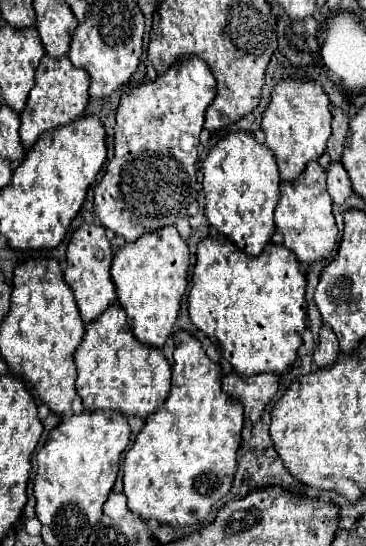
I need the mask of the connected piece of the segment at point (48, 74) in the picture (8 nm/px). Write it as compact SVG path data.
M46 54L34 74L34 88L30 90L24 112L20 114L20 120L22 120L20 138L24 138L22 146L26 150L30 150L34 146L34 142L38 140L40 132L70 124L72 120L82 116L84 108L88 104L88 86L90 86L90 76L84 68L72 66L68 56L50 58Z

